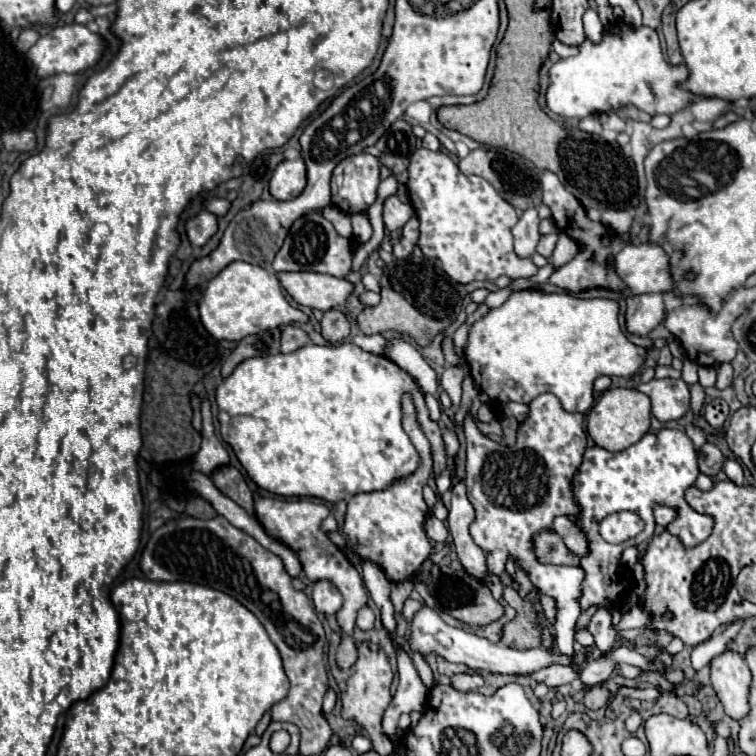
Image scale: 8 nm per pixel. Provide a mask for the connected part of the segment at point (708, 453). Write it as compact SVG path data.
M706 442L700 450L700 456L698 456L698 466L700 466L700 472L714 478L722 466L724 466L724 454L718 450L718 446Z

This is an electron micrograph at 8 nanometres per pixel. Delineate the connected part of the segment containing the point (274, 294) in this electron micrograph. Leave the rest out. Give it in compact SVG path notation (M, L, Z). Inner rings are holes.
M232 262L216 278L212 278L204 290L198 310L204 328L216 340L234 342L256 334L258 330L270 330L292 322L308 322L308 318L284 298L278 278L248 262Z

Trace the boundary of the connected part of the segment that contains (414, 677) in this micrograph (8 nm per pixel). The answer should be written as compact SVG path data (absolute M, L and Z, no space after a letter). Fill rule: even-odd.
M398 650L398 678L400 684L390 706L384 712L384 732L390 736L398 726L398 716L402 712L422 712L428 704L428 688L422 684L412 660L404 650Z

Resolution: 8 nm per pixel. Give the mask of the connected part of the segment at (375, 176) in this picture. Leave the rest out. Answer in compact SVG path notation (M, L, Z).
M356 154L344 158L332 176L332 206L344 214L364 214L376 200L380 184L380 162L370 154Z

